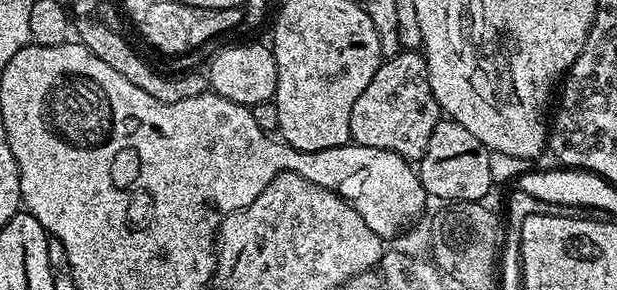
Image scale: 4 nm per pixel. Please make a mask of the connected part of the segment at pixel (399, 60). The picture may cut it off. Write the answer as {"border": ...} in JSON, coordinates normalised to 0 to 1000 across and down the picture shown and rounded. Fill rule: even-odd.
{"border":[[[648,172],[645,190],[622,200],[605,279],[592,293],[592,321],[579,334],[572,390],[566,390],[569,476],[605,514],[630,514],[661,555],[676,555],[702,472],[715,386],[692,262],[692,203],[679,176]]]}

